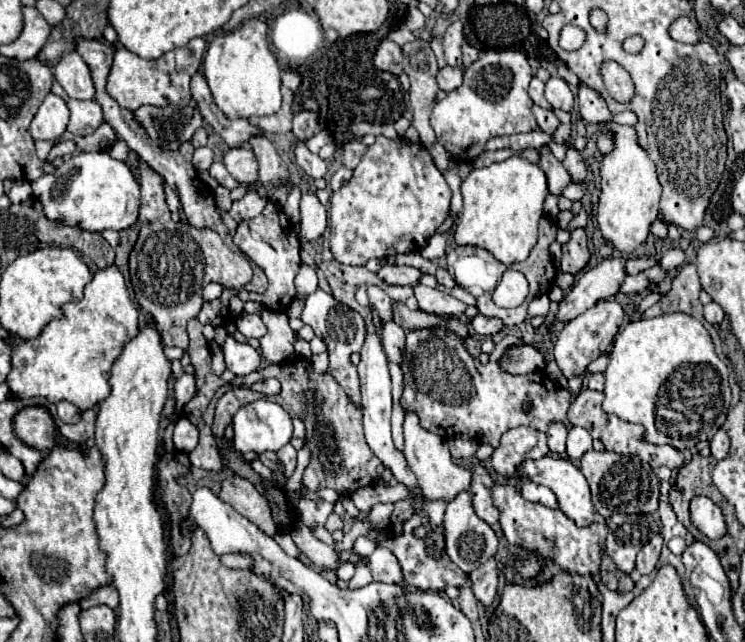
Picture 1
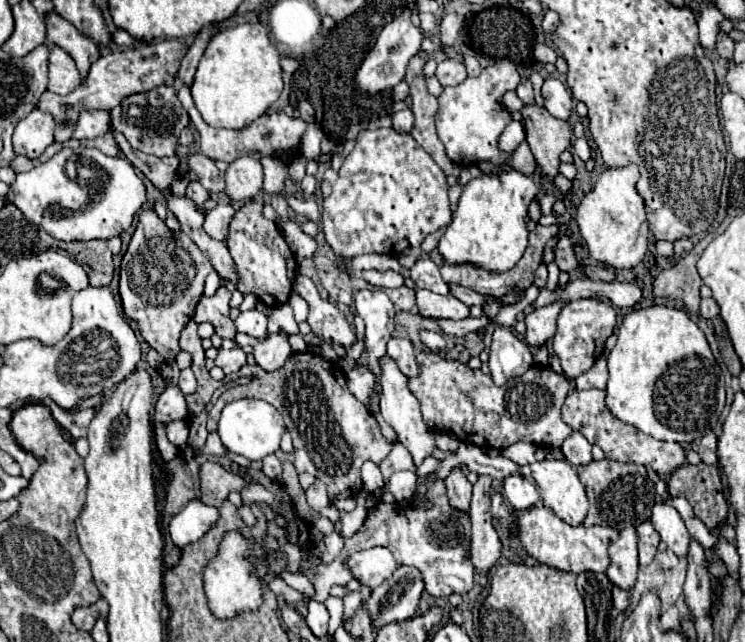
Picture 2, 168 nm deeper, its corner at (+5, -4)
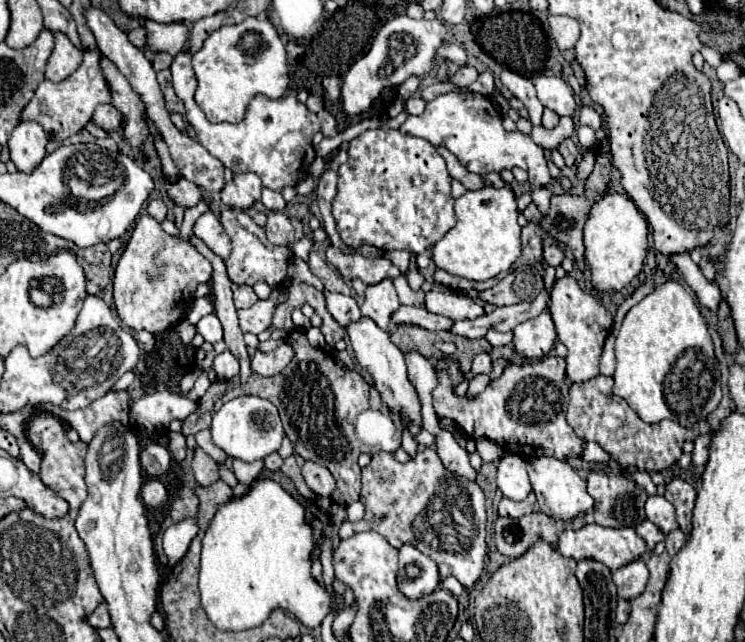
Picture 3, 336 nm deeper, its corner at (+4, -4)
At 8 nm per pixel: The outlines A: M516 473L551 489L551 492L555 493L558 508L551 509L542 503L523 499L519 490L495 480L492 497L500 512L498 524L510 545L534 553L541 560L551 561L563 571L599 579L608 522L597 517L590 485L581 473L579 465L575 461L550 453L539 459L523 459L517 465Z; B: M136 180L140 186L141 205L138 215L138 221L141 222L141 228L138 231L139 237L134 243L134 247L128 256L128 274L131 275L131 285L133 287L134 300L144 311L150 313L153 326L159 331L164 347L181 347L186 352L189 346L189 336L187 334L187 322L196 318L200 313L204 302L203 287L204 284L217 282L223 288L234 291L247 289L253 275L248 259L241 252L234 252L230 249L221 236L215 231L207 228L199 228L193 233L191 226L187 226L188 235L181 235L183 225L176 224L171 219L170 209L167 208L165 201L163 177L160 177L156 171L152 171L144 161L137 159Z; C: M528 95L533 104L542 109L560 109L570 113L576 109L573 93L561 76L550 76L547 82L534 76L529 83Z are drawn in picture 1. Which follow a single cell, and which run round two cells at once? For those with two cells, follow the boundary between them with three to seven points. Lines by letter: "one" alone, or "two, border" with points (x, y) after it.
A: two, border (557, 508), (560, 508), (578, 526), (587, 526), (598, 518)
B: one
C: two, border (544, 82), (543, 95), (552, 108)

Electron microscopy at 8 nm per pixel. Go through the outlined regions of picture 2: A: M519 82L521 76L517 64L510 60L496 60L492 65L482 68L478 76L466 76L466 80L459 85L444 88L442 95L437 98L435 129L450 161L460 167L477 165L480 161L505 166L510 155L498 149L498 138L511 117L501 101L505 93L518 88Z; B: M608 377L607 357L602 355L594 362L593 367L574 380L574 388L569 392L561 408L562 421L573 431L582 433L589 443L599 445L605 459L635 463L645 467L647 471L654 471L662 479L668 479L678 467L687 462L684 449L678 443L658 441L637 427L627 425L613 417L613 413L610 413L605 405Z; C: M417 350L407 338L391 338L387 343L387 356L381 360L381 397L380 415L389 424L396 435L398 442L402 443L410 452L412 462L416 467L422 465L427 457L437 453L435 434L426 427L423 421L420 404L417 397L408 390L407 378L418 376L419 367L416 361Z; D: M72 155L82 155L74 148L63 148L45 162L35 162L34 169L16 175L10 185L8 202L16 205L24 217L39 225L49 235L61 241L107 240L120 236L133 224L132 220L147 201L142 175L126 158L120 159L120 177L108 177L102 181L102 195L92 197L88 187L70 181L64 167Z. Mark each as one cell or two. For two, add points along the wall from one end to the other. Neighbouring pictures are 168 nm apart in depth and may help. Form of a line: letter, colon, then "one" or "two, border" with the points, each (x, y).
A: one
B: two, border (574, 388), (599, 388), (604, 390)
C: two, border (387, 356), (393, 360), (406, 378)
D: one

